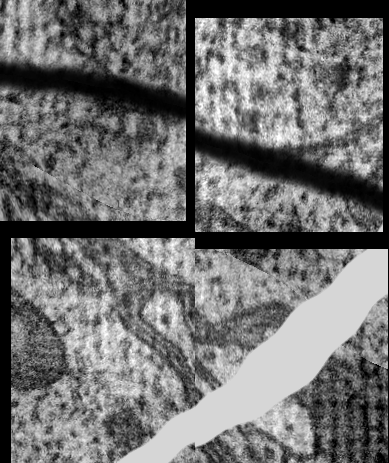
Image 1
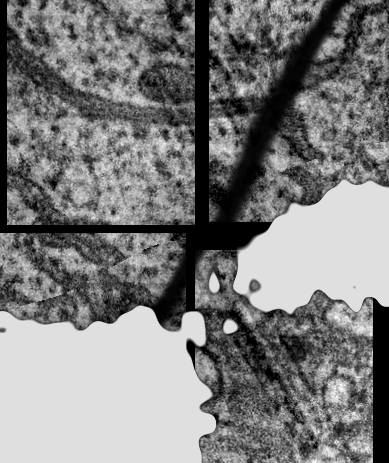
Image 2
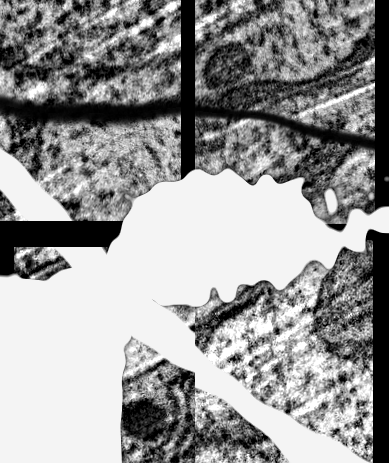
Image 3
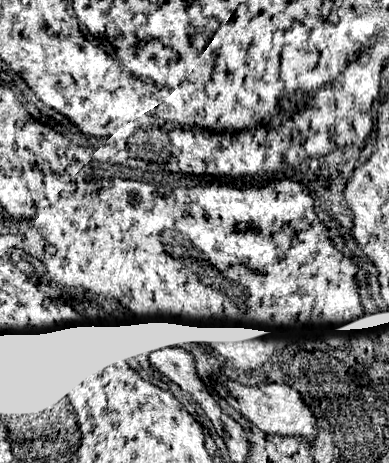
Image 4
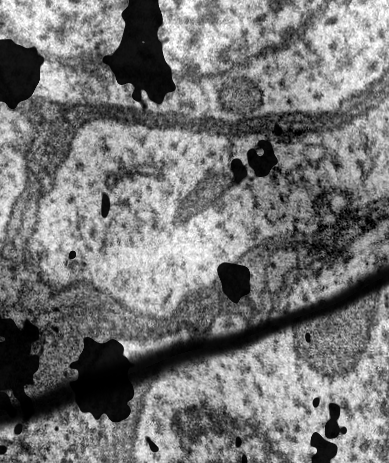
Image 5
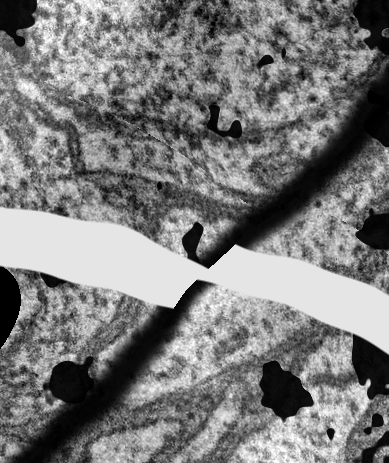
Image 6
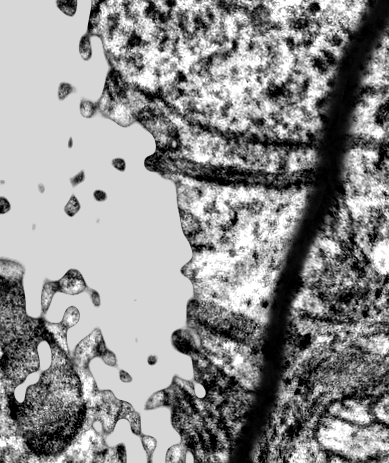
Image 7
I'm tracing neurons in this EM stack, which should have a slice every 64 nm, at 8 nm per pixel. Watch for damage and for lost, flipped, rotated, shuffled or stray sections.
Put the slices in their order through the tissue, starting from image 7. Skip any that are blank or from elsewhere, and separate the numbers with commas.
7, 3, 5, 4, 1, 2, 6

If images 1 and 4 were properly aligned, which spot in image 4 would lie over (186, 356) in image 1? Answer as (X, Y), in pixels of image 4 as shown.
(207, 407)

